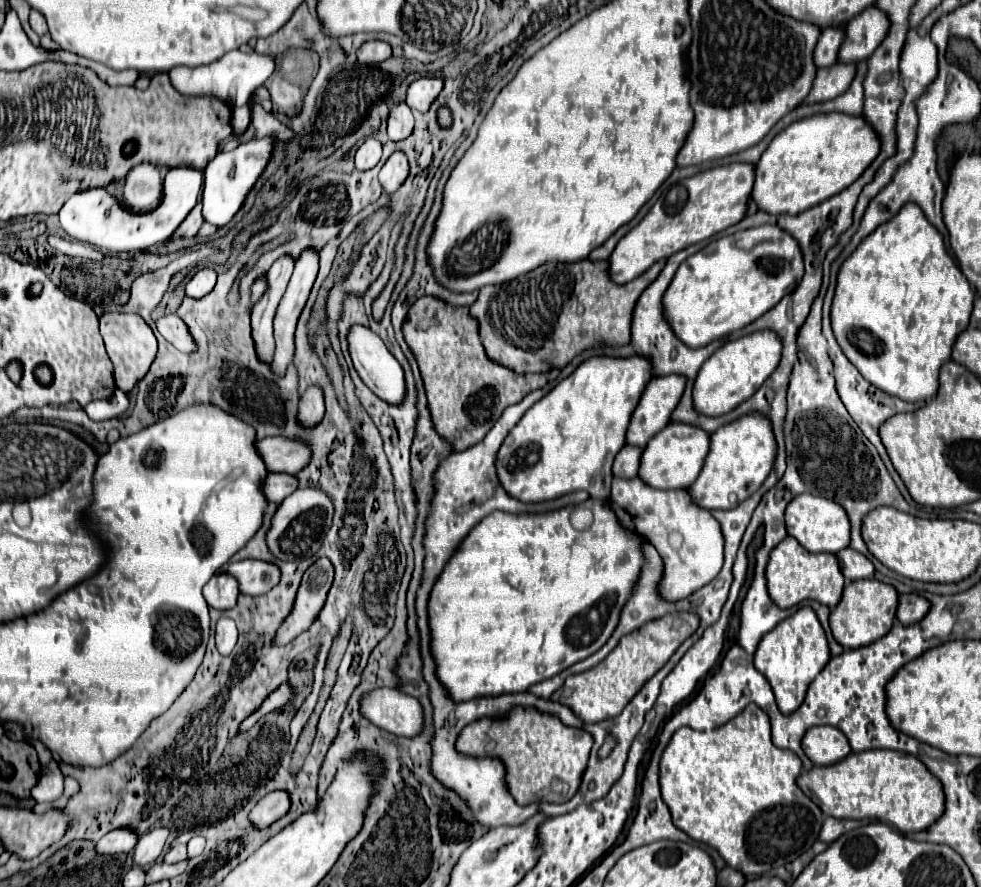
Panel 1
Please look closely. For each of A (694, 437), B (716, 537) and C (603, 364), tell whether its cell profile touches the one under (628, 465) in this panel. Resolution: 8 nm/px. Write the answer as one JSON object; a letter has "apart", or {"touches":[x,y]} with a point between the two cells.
{"A":{"touches":[639,461]},"B":{"touches":[625,478]},"C":{"touches":[613,460]}}

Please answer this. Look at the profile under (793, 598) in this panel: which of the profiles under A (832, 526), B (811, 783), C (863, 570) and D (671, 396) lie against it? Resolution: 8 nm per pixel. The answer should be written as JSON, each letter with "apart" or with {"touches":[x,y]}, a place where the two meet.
{"A":{"touches":[808,550]},"B":"apart","C":{"touches":[839,568]},"D":"apart"}

